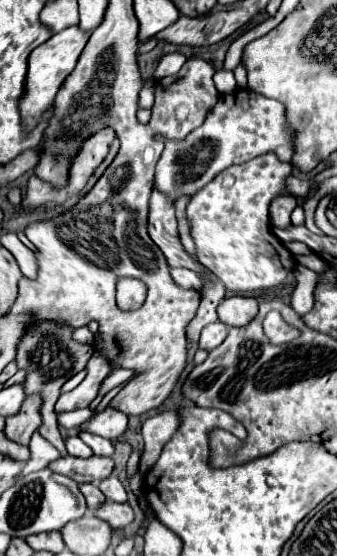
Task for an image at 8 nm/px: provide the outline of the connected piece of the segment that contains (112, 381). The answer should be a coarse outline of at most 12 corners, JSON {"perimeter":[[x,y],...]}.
{"perimeter":[[111,368],[102,383],[98,396],[89,408],[94,412],[102,398],[110,390],[128,380],[132,370]]}

